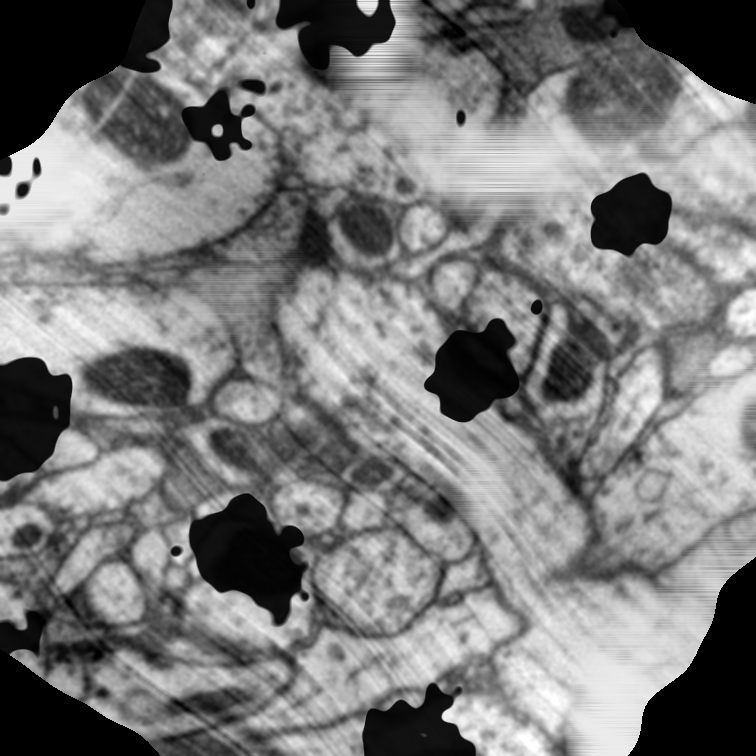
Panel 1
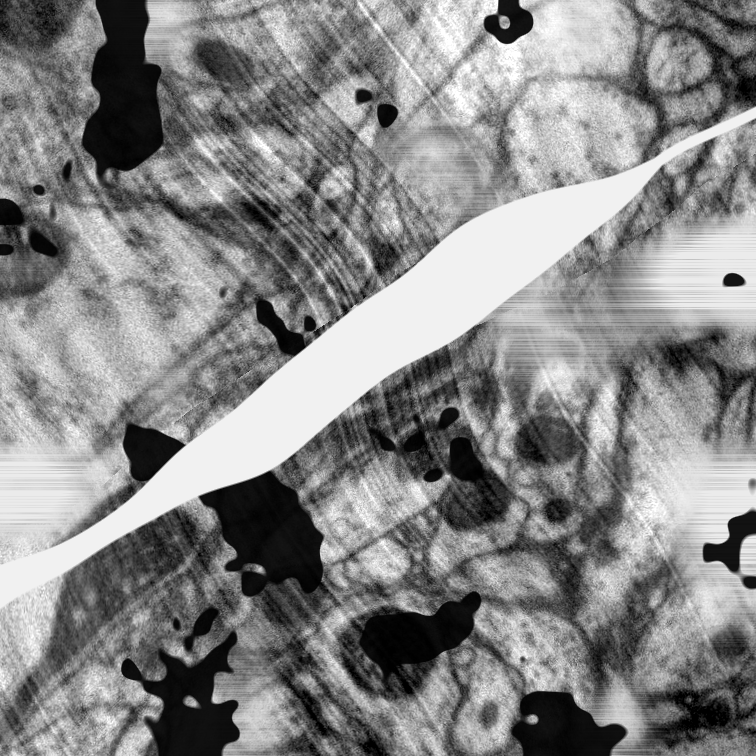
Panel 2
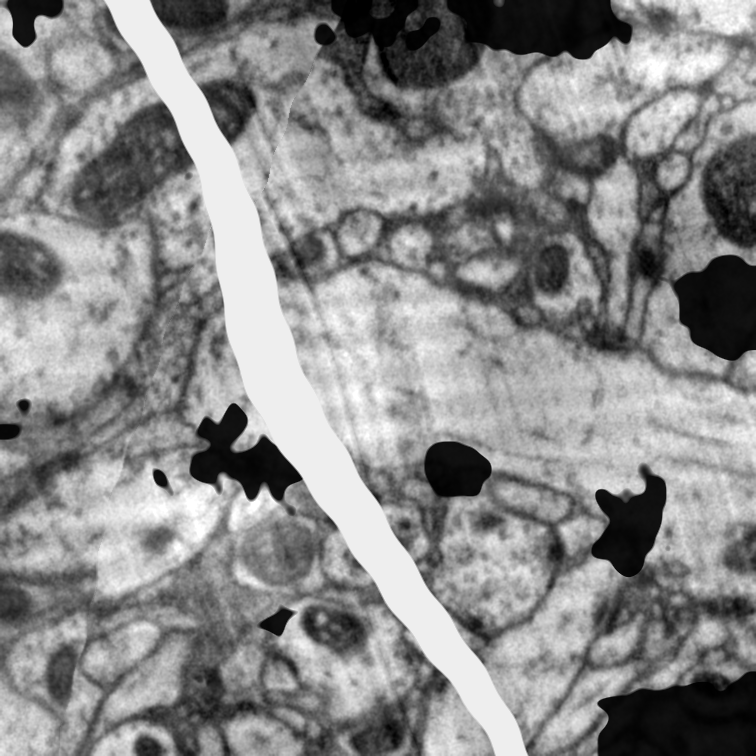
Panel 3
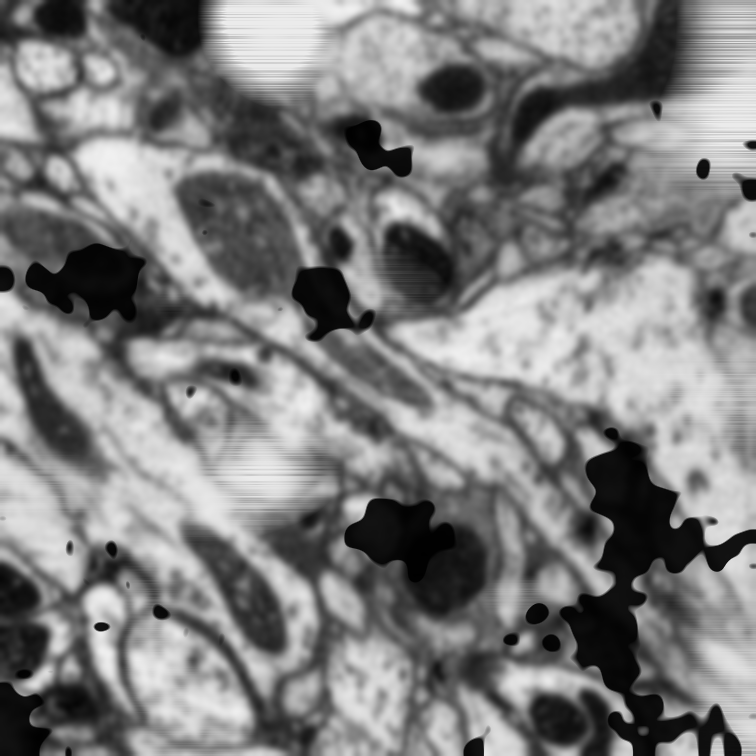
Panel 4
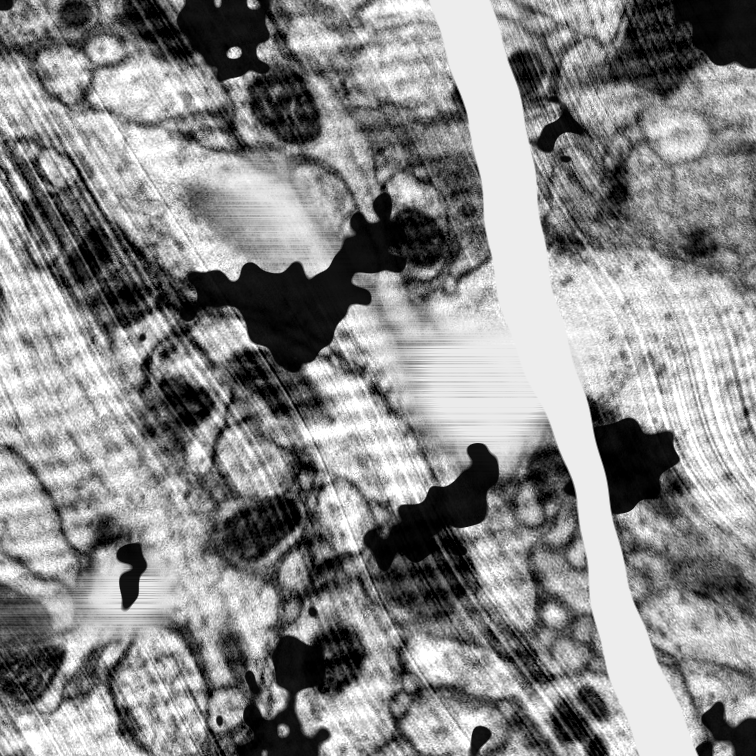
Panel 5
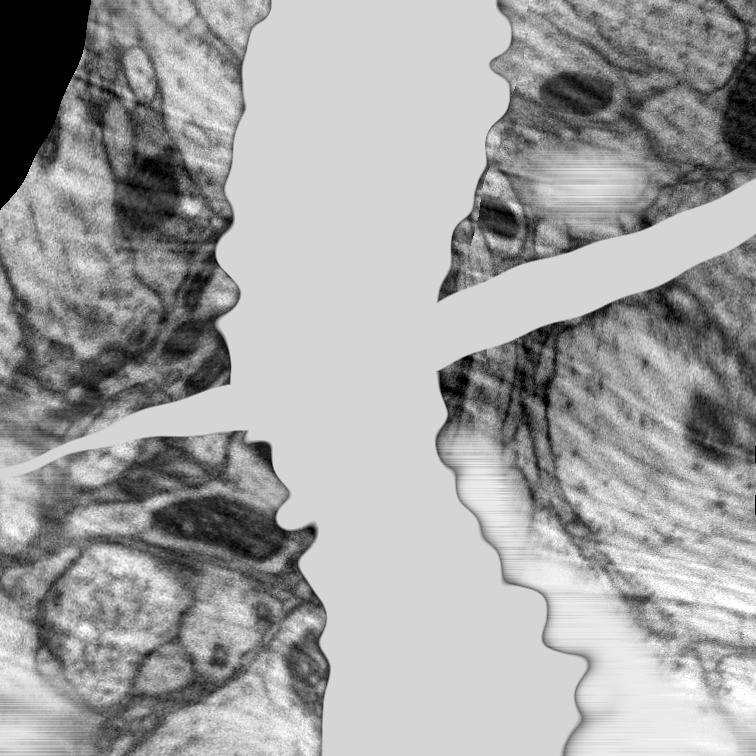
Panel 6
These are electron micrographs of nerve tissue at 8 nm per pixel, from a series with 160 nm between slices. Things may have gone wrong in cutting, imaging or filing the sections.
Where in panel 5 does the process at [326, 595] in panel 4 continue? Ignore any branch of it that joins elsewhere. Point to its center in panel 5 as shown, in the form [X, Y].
[295, 569]

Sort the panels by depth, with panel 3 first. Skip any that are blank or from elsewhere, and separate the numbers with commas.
3, 1, 2, 6, 5, 4

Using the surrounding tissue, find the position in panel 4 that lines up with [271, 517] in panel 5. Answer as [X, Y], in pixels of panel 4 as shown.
[295, 518]

